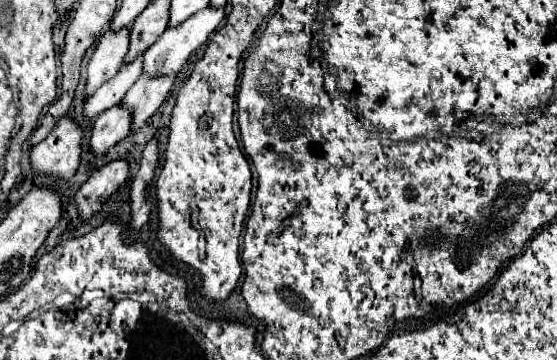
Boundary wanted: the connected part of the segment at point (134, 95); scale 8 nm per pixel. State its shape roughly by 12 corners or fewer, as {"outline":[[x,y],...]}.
{"outline":[[177,75],[139,77],[123,97],[137,131],[167,99]]}

